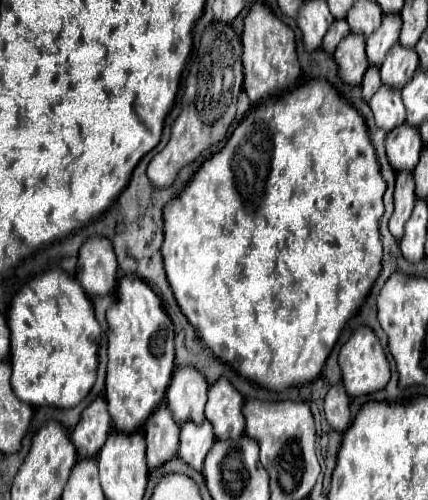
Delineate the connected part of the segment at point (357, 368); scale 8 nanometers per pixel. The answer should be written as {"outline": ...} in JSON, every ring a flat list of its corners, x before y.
{"outline":[[368,326,356,328,356,332,350,336,350,340,340,348,338,364,342,370,342,382,344,382,350,396,362,396,362,394,378,392,390,380,390,366,388,366,386,354,380,346,380,340,376,338,374,332,370,332]]}

